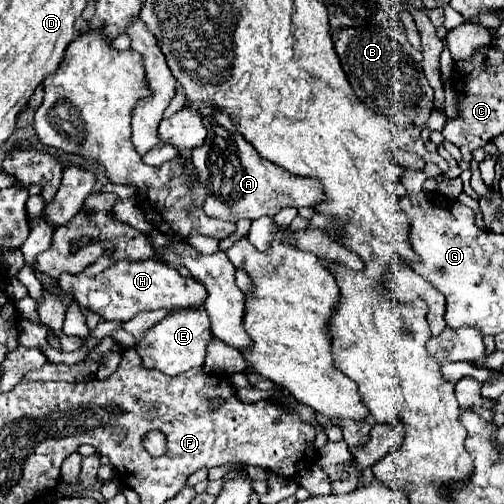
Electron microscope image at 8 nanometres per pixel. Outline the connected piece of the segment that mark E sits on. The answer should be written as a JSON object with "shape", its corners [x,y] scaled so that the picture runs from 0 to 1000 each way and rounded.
{"shape":[[[345,615],[337,627],[329,627],[321,639],[282,663],[282,671],[270,679],[270,698],[282,726],[290,726],[294,734],[317,734],[329,746],[349,746],[405,722],[417,671],[421,655],[409,615]]]}

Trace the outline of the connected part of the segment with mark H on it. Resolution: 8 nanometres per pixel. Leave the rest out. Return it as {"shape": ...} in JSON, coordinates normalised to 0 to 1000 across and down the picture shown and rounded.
{"shape":[[[210,496],[190,520],[183,520],[159,544],[127,540],[119,552],[119,571],[135,579],[163,611],[198,623],[206,635],[250,639],[282,615],[313,611],[373,611],[401,607],[409,595],[409,575],[385,552],[361,552],[357,540],[325,520],[294,516],[226,516],[222,500]]]}

